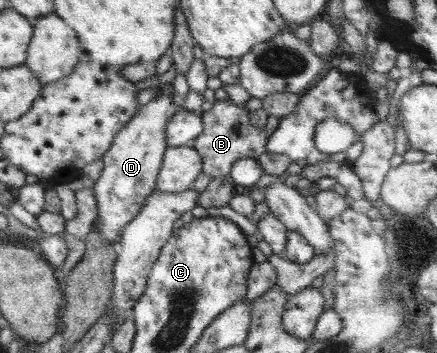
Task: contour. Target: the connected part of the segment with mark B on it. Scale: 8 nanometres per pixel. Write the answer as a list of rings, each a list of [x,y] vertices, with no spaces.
[[[216,101],[212,109],[202,114],[204,131],[197,137],[193,148],[201,153],[204,160],[204,174],[209,175],[211,180],[231,174],[233,165],[240,158],[258,159],[261,154],[268,151],[267,143],[270,137],[264,127],[257,128],[251,124],[249,110],[239,108],[233,101]]]

